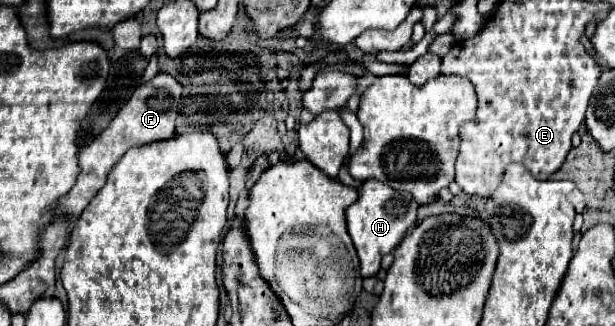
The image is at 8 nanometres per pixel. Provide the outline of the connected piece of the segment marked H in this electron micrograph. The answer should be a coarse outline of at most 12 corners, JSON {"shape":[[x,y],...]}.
{"shape":[[361,186],[347,230],[363,278],[417,222],[411,194]]}

